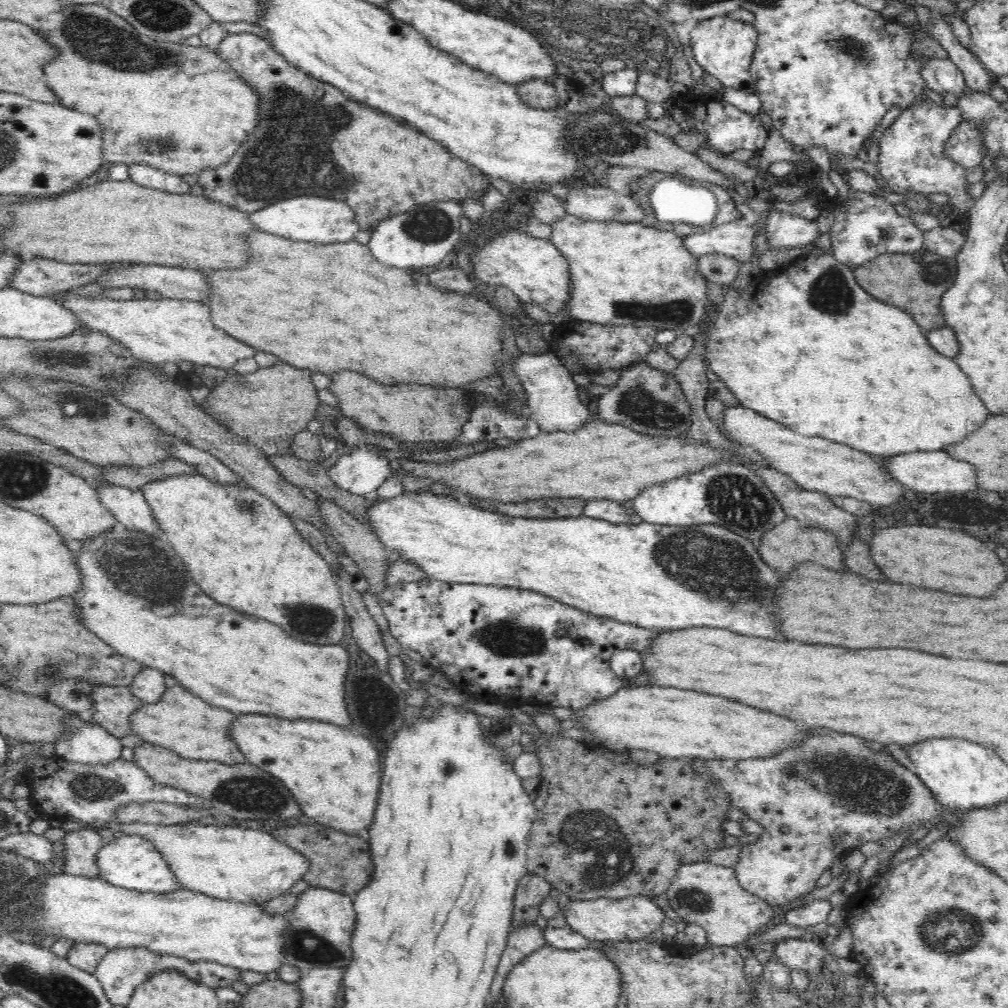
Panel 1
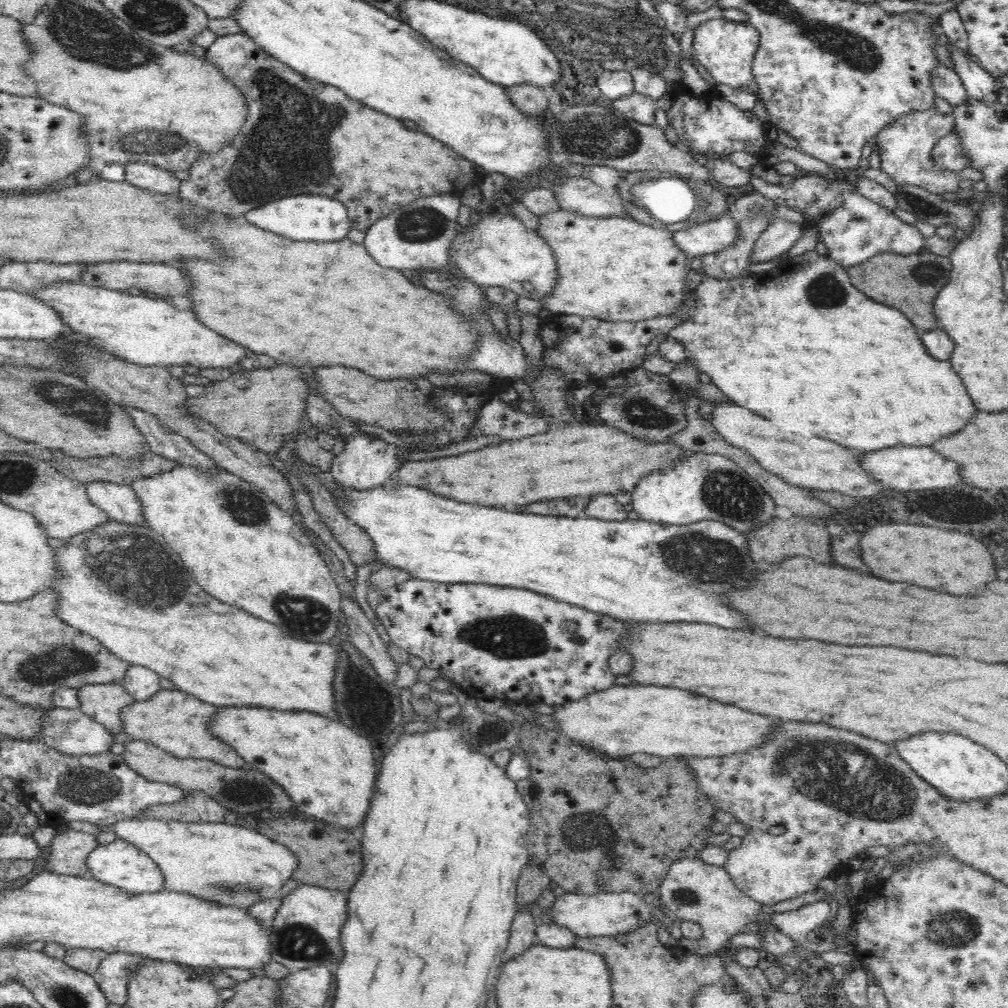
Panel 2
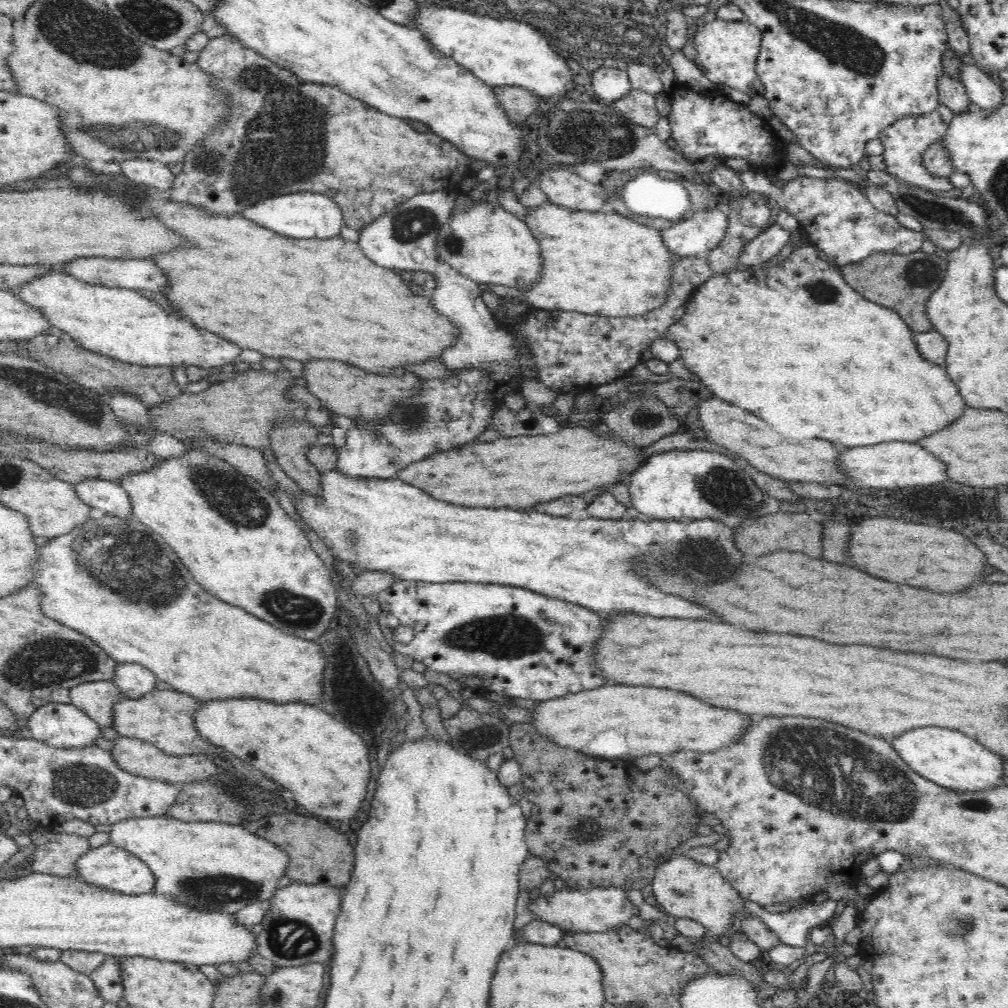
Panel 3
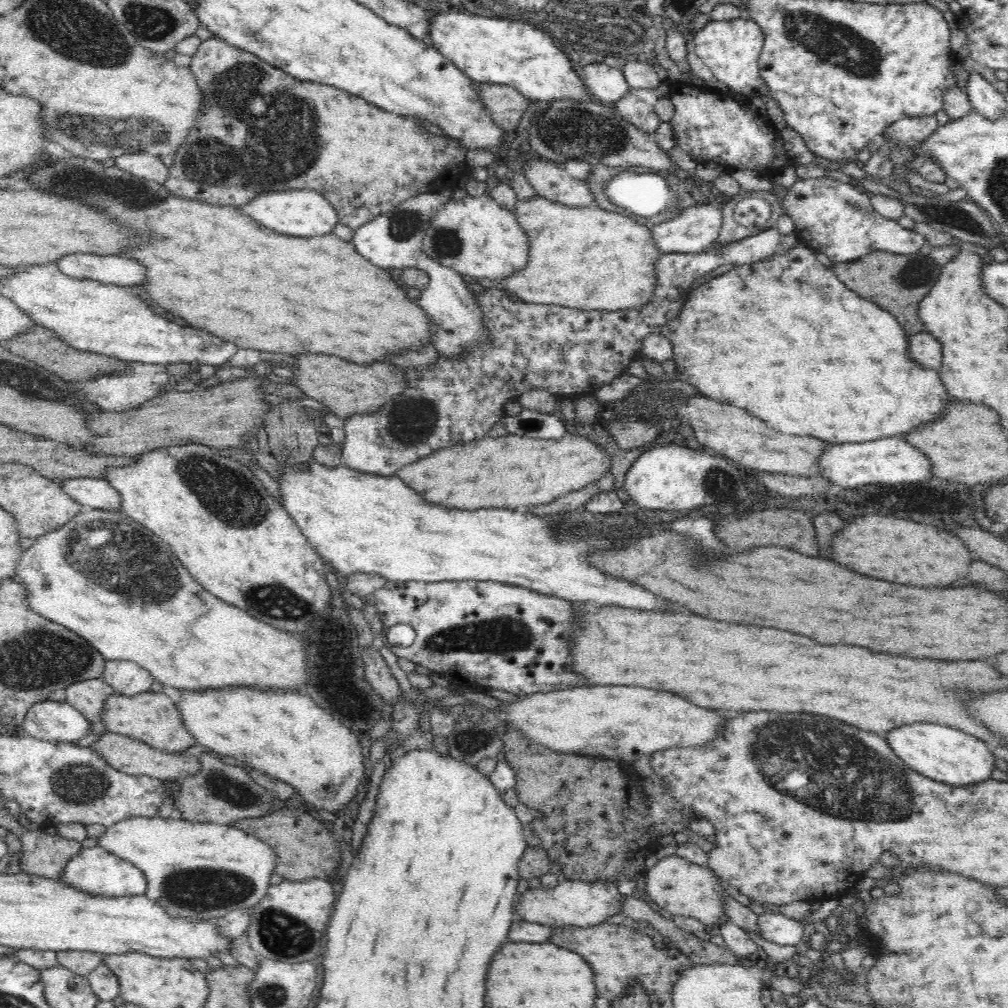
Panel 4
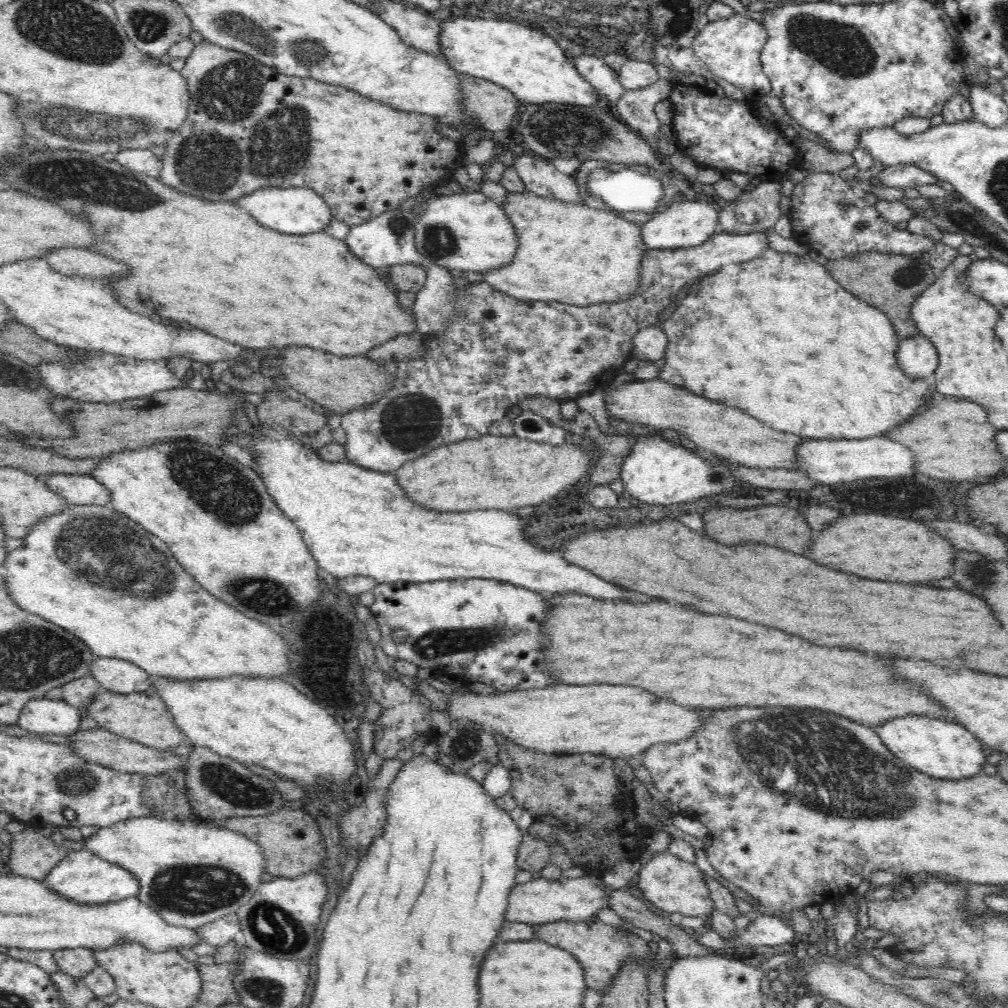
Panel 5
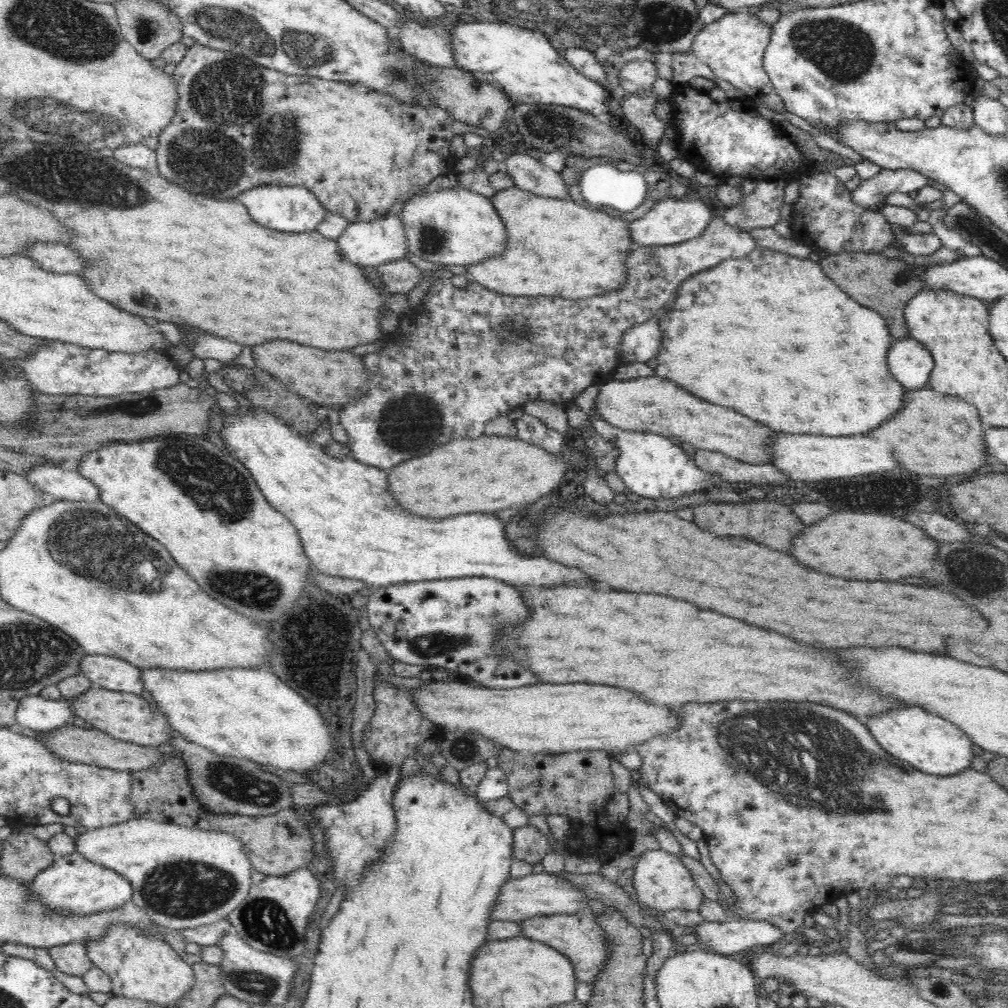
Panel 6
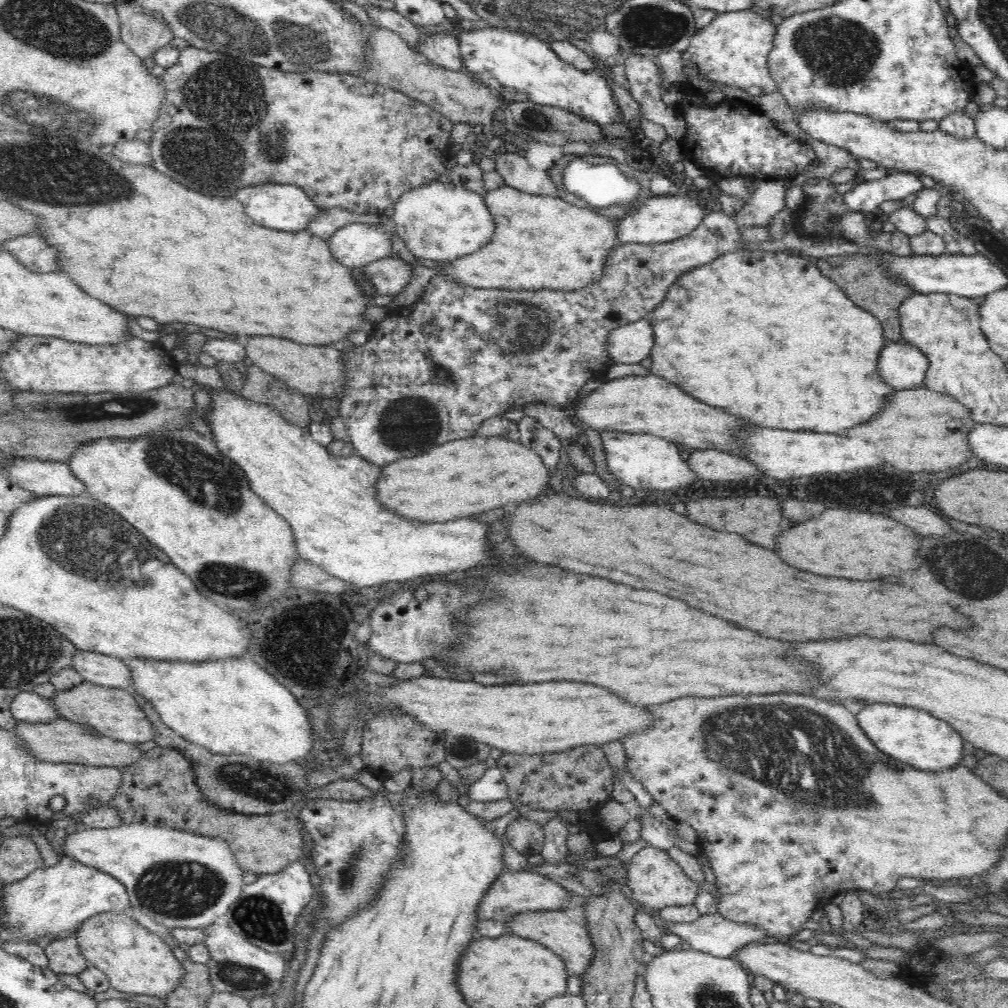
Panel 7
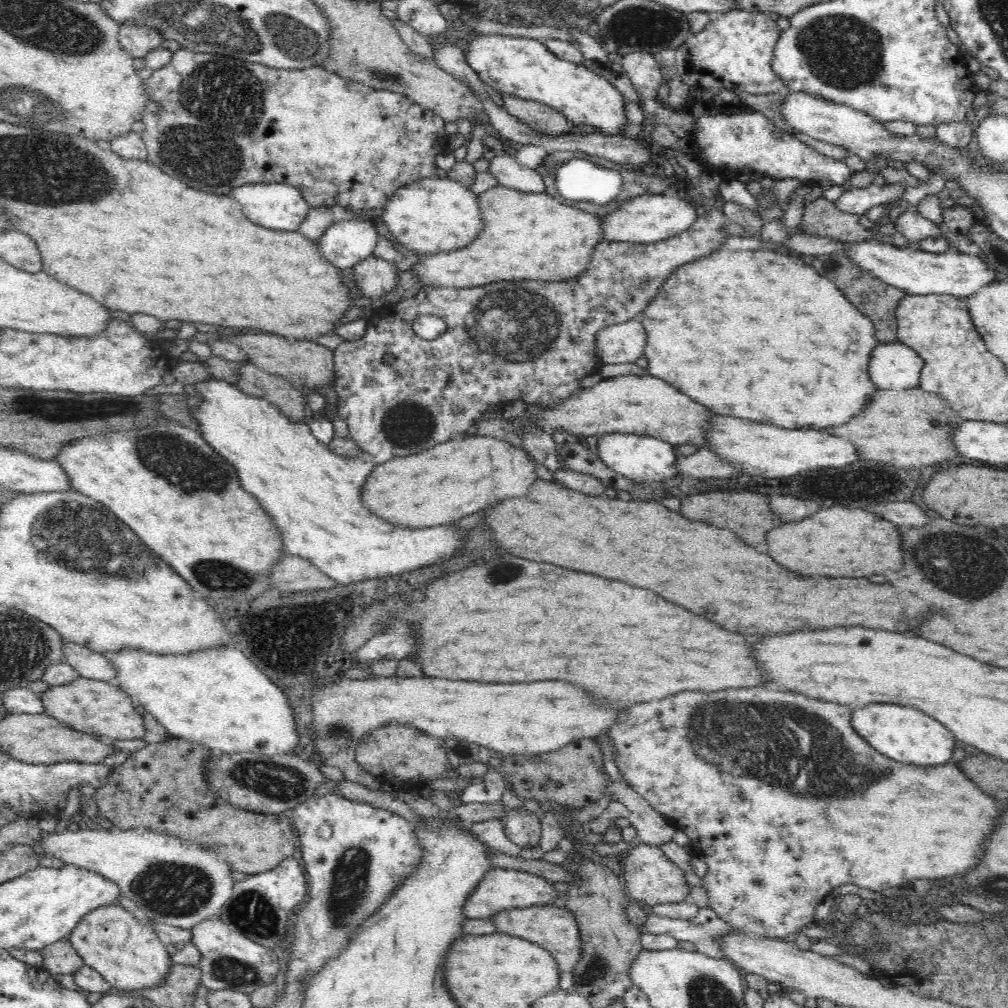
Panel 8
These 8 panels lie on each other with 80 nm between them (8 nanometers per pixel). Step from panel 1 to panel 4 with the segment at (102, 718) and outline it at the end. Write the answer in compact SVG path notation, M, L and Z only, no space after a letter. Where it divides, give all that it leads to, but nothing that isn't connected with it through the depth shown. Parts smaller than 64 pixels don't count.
M92 678L68 686L65 693L65 700L82 712L88 720L102 722L106 700L116 692L104 679Z

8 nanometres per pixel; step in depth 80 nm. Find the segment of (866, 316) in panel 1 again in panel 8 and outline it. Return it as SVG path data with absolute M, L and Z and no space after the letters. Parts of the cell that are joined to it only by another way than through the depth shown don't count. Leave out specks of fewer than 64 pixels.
M768 248L738 252L718 250L718 254L710 253L710 258L702 257L702 262L692 261L690 266L682 266L682 270L674 269L665 281L666 286L661 286L662 294L657 294L658 298L654 298L654 302L650 301L638 316L638 321L643 324L648 334L642 352L647 358L648 373L662 378L664 382L670 382L670 386L694 398L694 402L712 408L714 414L730 414L747 421L762 424L768 422L784 428L810 426L814 430L822 430L826 426L844 425L872 400L872 392L876 392L876 386L866 372L873 348L879 343L874 334L873 321L852 305L834 282L818 274L806 258L786 251L771 251Z

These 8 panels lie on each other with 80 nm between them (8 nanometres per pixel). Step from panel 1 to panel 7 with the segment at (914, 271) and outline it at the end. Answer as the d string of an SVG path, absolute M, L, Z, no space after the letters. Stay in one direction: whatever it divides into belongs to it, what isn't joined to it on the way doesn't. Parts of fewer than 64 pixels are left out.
M851 254L844 256L829 256L813 259L816 266L821 270L822 275L826 275L826 278L835 282L844 294L856 305L861 307L862 310L868 311L874 315L874 317L880 320L882 326L882 335L887 341L900 341L901 324L898 320L898 310L900 309L901 302L904 302L906 298L912 296L915 292L910 289L908 285L900 285L898 282L894 282L893 278L890 278L886 270L878 266L877 262L874 262L873 258L866 257L866 254Z

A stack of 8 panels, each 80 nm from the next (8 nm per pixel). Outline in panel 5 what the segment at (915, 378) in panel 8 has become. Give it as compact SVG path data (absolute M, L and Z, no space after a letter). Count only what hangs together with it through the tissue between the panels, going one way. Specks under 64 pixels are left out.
M918 334L900 339L894 357L900 362L898 366L906 366L910 374L932 374L938 366L938 353L934 344Z

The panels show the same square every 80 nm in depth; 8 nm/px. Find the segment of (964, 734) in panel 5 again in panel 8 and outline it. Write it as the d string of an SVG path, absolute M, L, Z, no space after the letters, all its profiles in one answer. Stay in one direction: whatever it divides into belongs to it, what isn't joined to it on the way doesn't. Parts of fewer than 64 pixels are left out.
M884 702L852 710L850 725L870 746L892 760L918 766L945 765L952 762L954 734L937 719L911 706Z

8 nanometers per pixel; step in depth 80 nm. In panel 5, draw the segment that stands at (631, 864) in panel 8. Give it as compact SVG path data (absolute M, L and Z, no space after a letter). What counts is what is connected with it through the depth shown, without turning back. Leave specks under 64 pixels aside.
M670 851L656 852L649 861L642 864L638 872L637 886L650 904L668 913L679 912L684 916L706 916L714 910L714 901L708 898L702 872L691 862L686 862Z

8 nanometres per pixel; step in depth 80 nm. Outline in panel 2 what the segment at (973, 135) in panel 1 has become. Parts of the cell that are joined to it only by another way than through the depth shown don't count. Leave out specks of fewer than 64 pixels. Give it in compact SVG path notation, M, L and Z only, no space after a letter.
M956 129L951 130L938 141L933 154L934 161L938 165L950 170L964 170L964 168L970 167L970 162L972 162Z

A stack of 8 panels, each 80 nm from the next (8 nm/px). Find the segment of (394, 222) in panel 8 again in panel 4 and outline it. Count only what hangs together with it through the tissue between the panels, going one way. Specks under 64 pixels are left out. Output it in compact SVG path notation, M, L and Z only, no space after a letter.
M490 194L450 200L426 230L422 249L434 260L471 280L512 278L530 264L530 237L526 229L513 212L502 208Z

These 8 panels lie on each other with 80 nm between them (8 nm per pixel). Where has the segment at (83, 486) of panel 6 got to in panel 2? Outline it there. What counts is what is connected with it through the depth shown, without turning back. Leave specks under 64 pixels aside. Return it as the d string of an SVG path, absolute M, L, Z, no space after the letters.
M104 481L86 483L86 491L96 506L105 510L114 522L148 527L144 505L132 486Z

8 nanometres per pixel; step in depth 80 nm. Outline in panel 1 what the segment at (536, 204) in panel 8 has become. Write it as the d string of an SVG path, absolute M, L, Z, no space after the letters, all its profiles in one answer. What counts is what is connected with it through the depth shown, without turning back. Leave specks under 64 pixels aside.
M566 214L562 220L550 226L550 241L570 261L574 281L572 300L564 313L582 322L612 327L630 326L634 329L659 325L662 331L673 330L677 336L695 336L710 302L708 280L700 271L697 256L684 245L682 236L658 228L648 228L644 224L584 220L572 214Z

